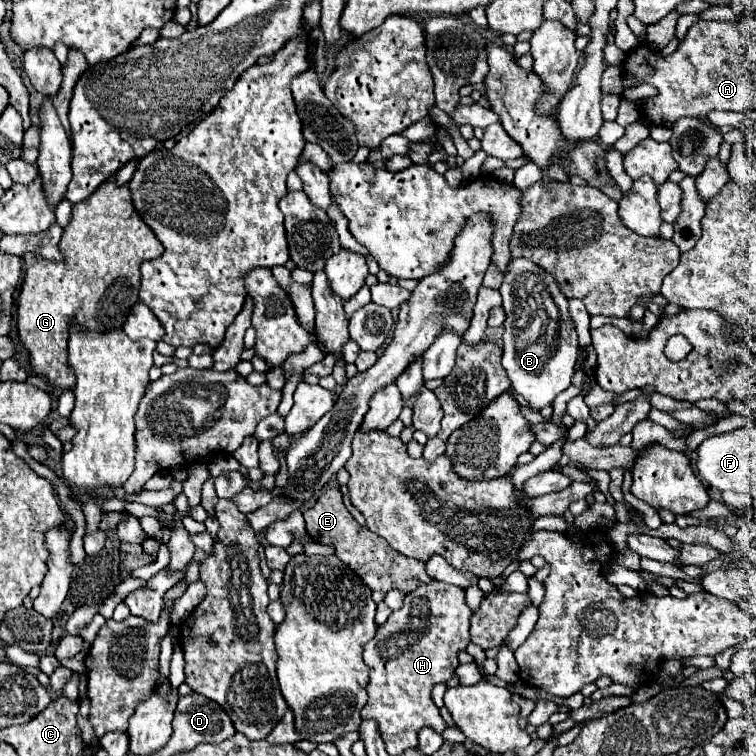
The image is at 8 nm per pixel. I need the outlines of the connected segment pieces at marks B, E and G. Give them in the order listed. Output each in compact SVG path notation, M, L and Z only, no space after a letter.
M525 258L511 260L511 270L507 270L499 292L507 314L503 324L503 368L513 382L513 390L529 402L533 412L539 412L571 386L579 356L577 332L567 310L567 298L545 270L539 270L539 266Z
M325 488L325 492L317 498L317 502L303 512L307 534L325 546L333 546L335 556L339 556L341 562L345 562L359 578L373 590L387 594L389 590L401 590L403 594L415 590L421 584L431 584L435 578L431 578L425 570L425 562L407 558L399 554L397 550L391 550L383 538L367 530L367 526L361 526L355 522L355 518L349 514L349 510L343 504L343 494L339 488Z
M107 178L91 198L73 204L71 222L65 226L59 252L63 260L53 262L25 254L25 280L17 304L17 334L31 358L31 370L55 388L73 390L75 378L65 372L69 322L77 318L89 334L121 330L129 310L139 302L141 262L159 258L163 244L151 228L135 214L127 186L117 188L115 178Z

